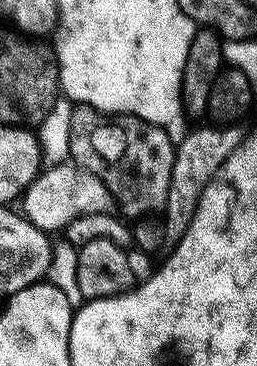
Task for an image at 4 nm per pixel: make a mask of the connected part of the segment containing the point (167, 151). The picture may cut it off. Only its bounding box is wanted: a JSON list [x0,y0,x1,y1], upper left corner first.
[70,106,176,220]

